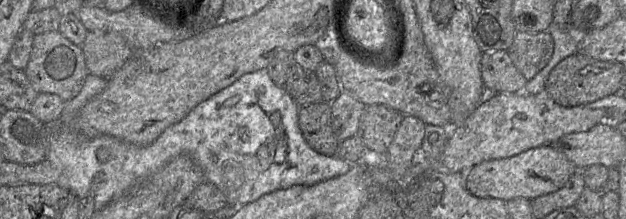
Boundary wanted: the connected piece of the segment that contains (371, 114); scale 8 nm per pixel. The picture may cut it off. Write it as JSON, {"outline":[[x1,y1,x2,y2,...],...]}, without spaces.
{"outline":[[365,105,360,116,357,136,365,150,385,154,403,115,386,105]]}

